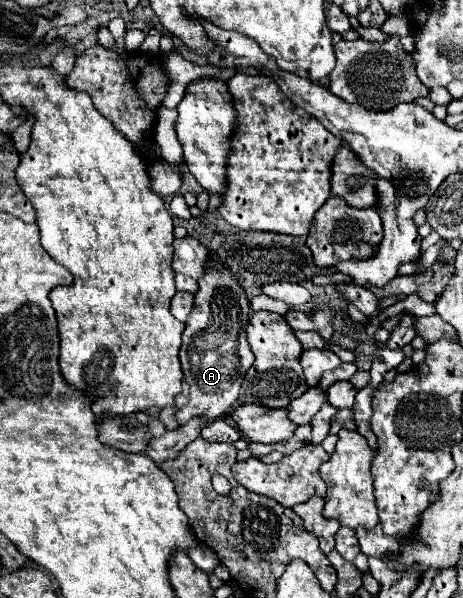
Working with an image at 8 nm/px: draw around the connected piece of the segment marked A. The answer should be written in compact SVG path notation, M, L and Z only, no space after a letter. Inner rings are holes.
M211 262L209 272L199 280L199 292L195 294L195 308L185 322L181 344L181 368L189 388L189 402L177 412L177 422L187 424L189 418L203 414L215 420L227 412L239 396L241 382L249 366L253 364L253 352L247 342L249 300L245 290L229 276L219 264ZM227 320L235 320L231 326Z

